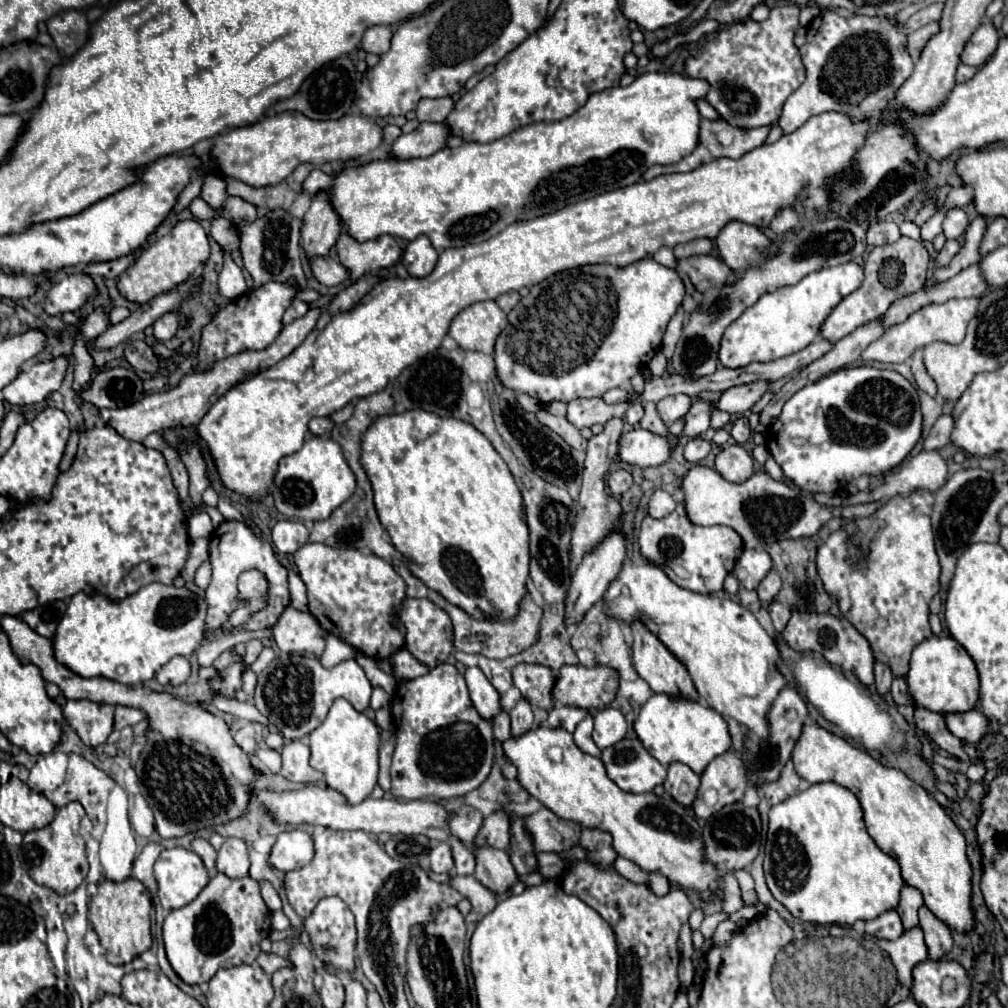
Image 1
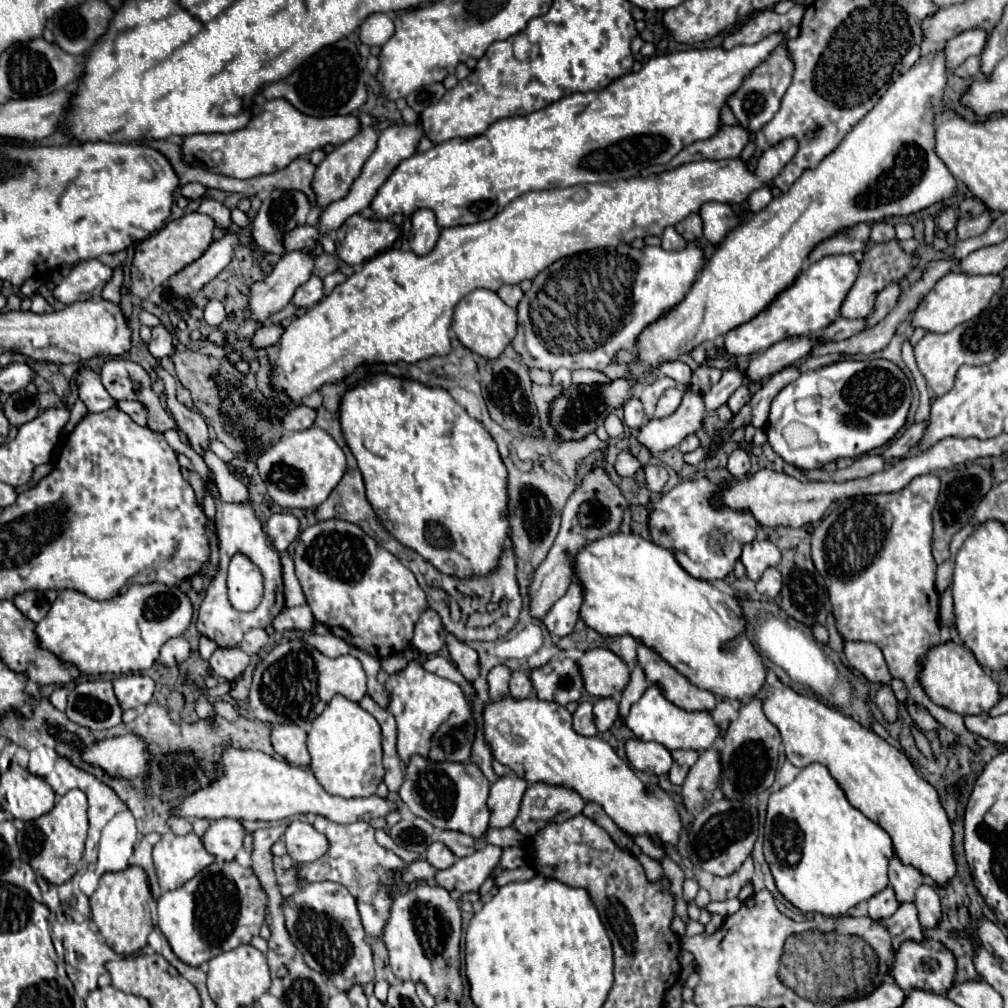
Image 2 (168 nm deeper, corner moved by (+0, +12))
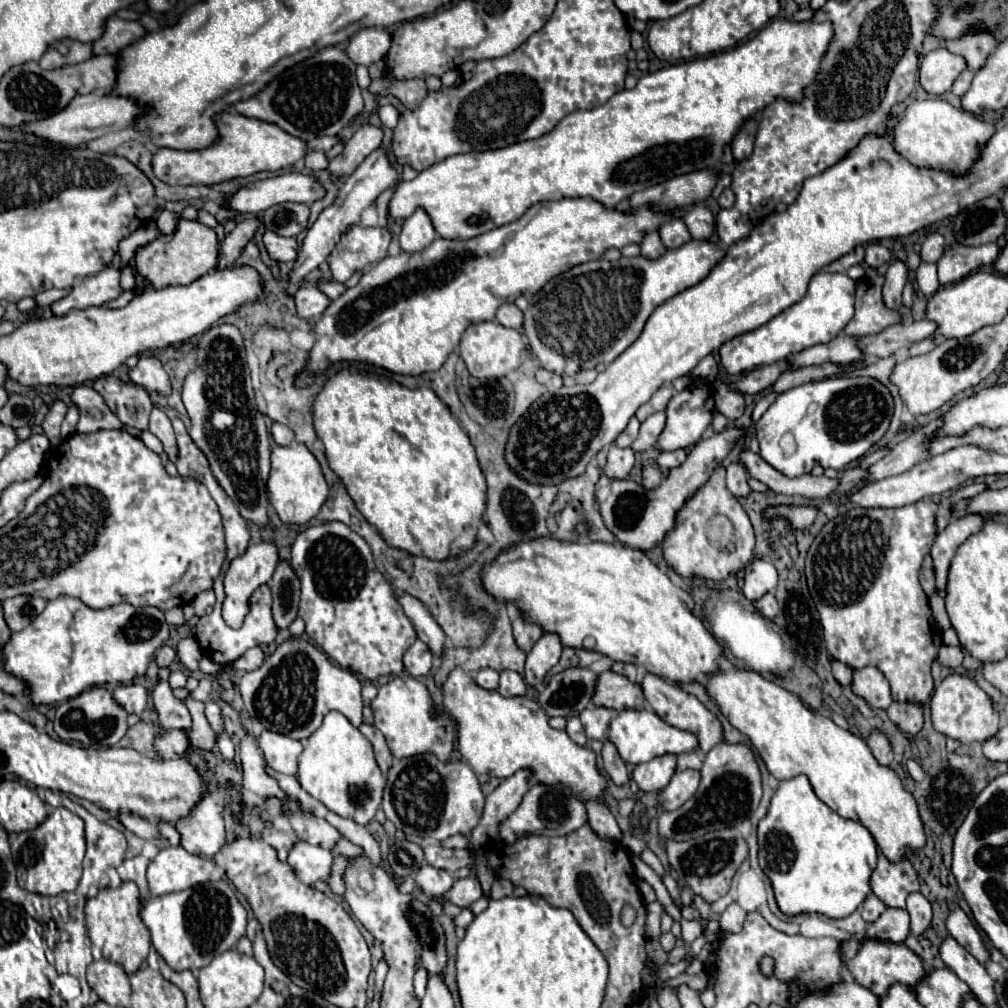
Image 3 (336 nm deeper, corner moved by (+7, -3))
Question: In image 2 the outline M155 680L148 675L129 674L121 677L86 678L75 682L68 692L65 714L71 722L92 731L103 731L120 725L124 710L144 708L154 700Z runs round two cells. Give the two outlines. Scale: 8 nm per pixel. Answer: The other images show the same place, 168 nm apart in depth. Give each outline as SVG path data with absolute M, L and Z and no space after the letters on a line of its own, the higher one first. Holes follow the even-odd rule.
M136 673L115 677L112 683L122 711L144 708L154 700L155 680L148 675Z
M82 677L70 686L67 699L65 714L79 726L103 731L123 723L123 711L108 677Z

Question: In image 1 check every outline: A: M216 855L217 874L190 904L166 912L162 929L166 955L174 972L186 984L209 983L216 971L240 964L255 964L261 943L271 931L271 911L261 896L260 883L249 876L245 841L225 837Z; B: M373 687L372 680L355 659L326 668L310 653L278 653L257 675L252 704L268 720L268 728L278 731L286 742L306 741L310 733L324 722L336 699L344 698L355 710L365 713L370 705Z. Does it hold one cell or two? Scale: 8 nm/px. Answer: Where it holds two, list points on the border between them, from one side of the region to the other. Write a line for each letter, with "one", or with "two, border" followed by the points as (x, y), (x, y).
A: two, border (217, 873), (221, 872), (232, 878), (248, 875)
B: one

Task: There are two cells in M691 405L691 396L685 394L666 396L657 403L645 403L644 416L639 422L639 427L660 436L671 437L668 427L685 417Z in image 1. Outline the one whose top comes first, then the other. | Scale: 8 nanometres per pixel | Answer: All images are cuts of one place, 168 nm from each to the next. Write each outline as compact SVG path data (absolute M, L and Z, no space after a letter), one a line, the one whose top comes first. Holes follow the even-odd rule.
M676 394L666 396L662 400L659 400L659 402L657 402L657 411L662 422L664 422L664 425L668 428L674 424L674 422L677 422L677 420L685 417L691 405L691 396Z
M648 402L643 404L644 416L639 422L639 427L642 427L652 433L656 433L660 436L671 437L670 431L662 419L660 418L657 411L657 403Z

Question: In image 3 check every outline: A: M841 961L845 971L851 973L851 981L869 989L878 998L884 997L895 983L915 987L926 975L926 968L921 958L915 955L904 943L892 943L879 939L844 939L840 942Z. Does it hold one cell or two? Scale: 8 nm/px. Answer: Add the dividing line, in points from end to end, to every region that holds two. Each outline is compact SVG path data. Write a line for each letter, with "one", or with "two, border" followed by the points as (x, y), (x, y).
A: one

